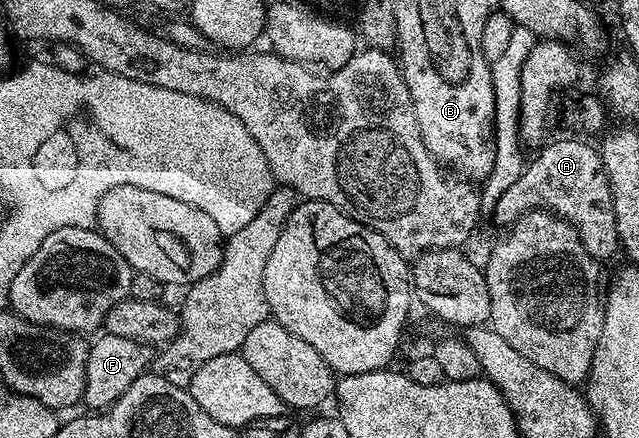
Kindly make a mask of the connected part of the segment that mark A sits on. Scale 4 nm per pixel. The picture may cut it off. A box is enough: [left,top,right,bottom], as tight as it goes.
[493,138,620,262]

